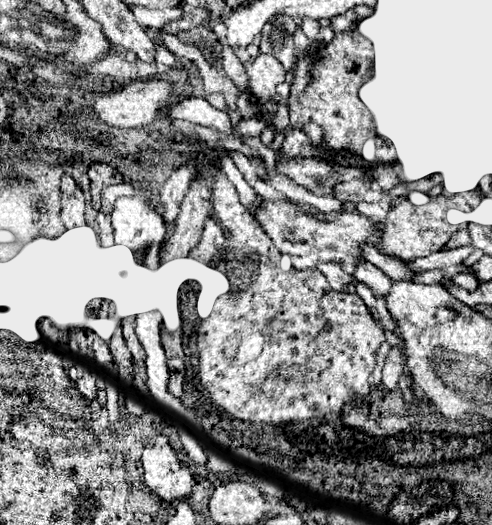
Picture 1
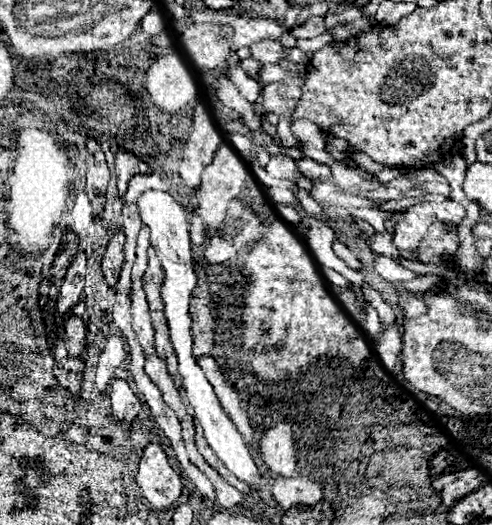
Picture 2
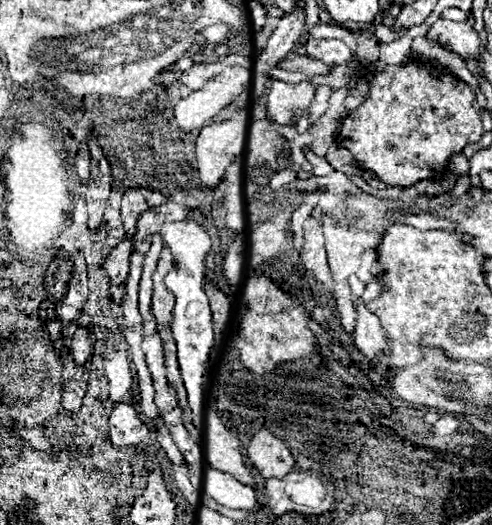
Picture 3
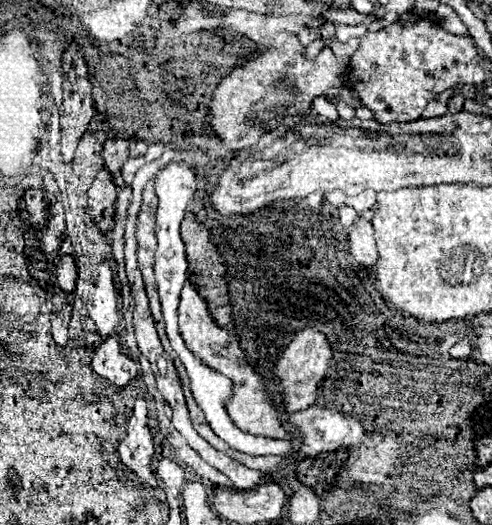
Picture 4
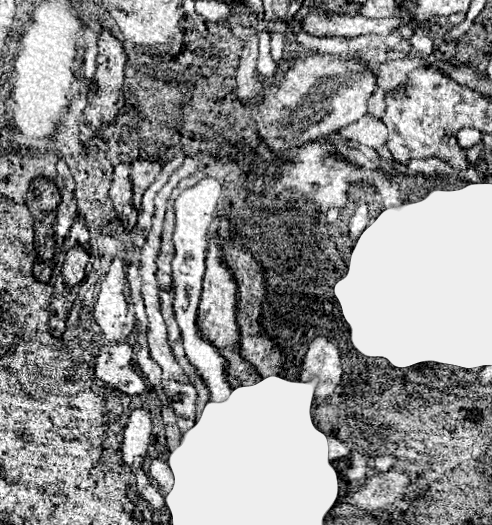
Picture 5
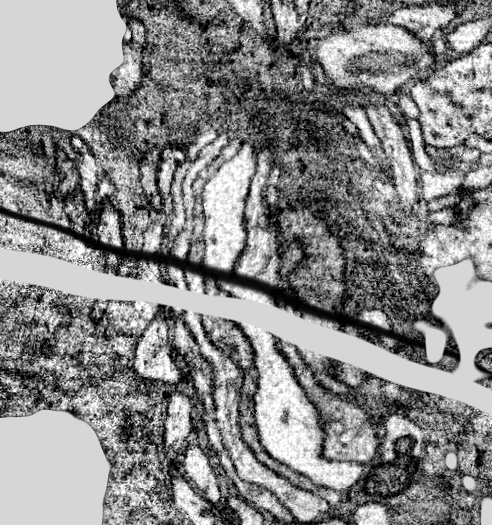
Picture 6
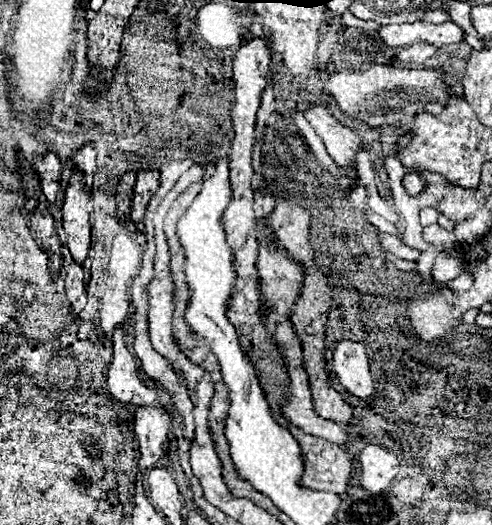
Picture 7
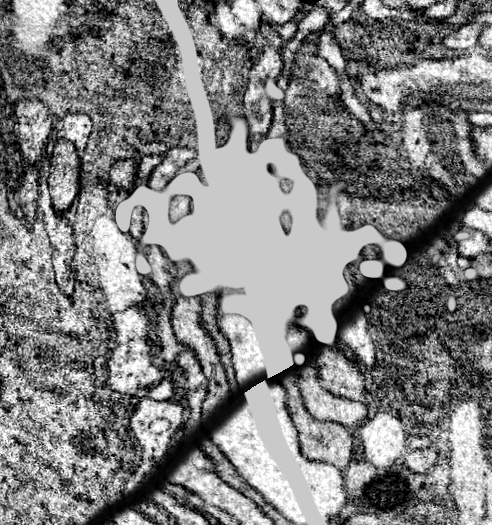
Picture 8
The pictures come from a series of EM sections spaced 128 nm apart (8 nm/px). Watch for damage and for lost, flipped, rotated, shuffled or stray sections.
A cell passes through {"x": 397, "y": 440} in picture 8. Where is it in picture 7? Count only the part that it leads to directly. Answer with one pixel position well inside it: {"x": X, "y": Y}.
{"x": 377, "y": 467}

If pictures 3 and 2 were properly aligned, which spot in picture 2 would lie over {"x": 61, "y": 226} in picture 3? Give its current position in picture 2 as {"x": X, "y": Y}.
{"x": 67, "y": 191}

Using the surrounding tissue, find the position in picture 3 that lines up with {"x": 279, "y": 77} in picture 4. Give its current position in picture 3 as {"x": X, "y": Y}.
{"x": 282, "y": 134}

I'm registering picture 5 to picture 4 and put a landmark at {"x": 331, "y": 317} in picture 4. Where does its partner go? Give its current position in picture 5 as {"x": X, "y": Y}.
{"x": 332, "y": 348}

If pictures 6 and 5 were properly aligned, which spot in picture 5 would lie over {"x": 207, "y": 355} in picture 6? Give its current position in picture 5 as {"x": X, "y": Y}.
{"x": 178, "y": 368}

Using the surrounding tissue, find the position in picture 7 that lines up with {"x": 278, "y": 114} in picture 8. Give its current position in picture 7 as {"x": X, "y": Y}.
{"x": 268, "y": 119}

